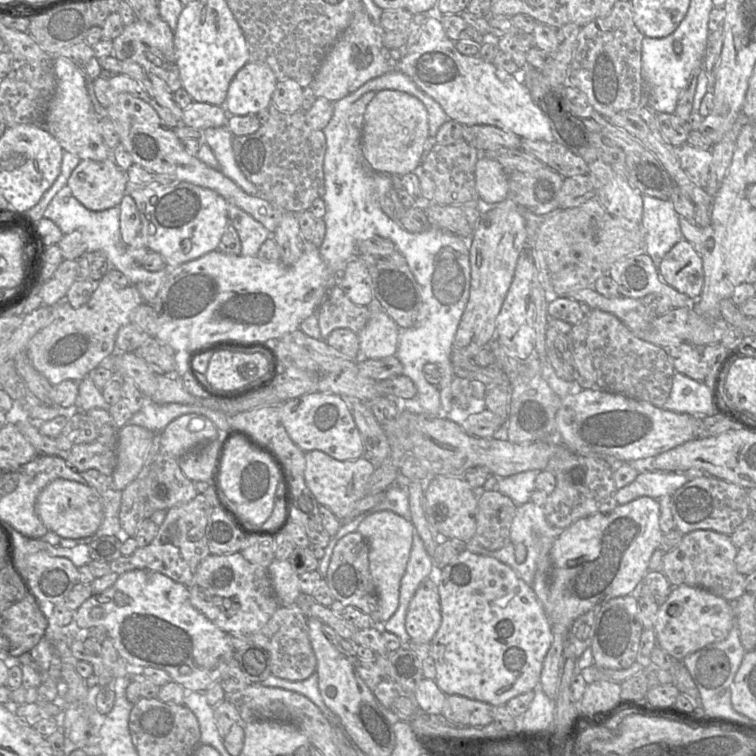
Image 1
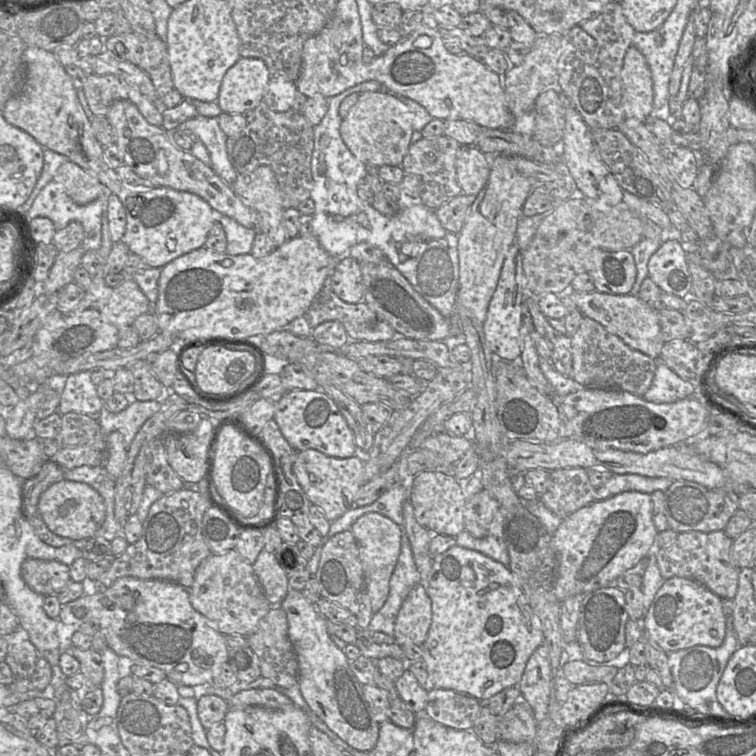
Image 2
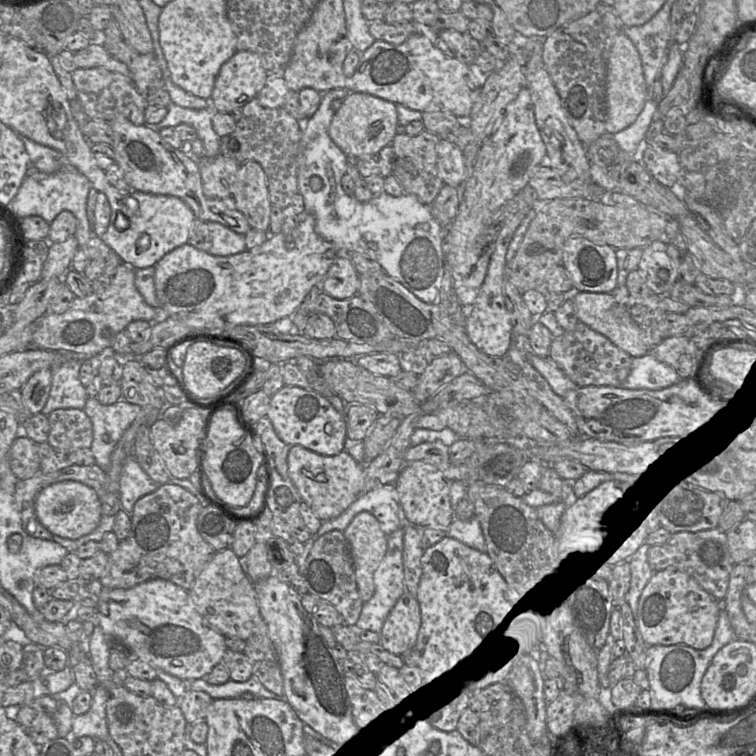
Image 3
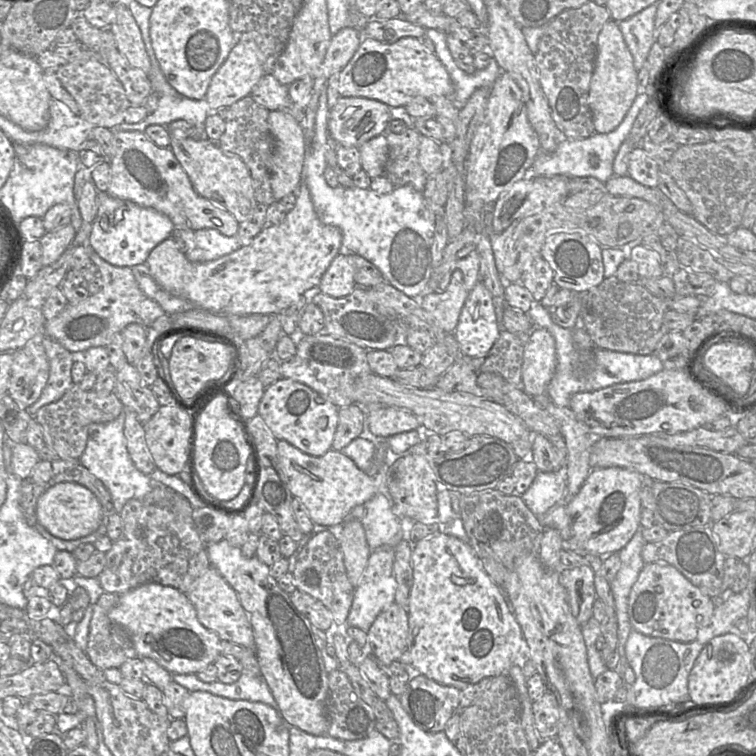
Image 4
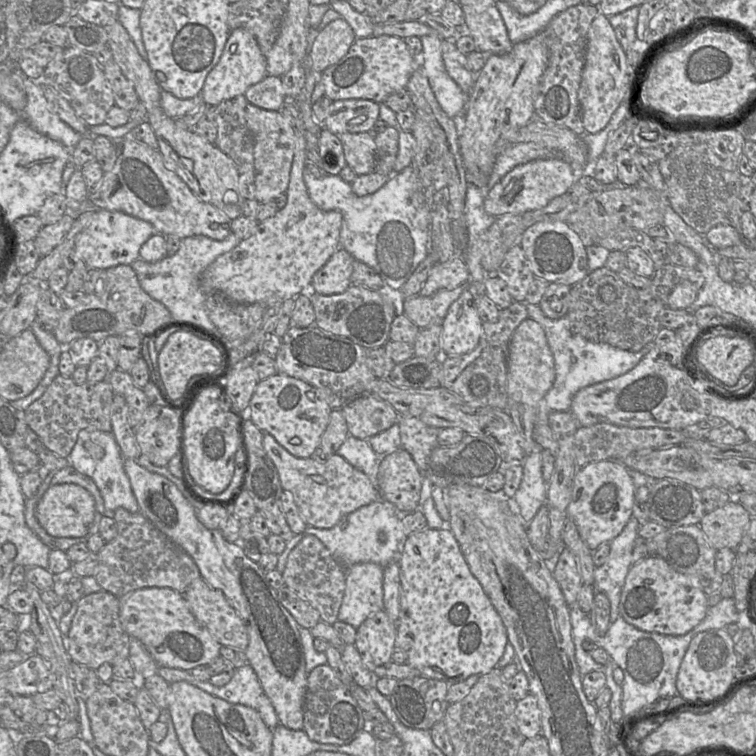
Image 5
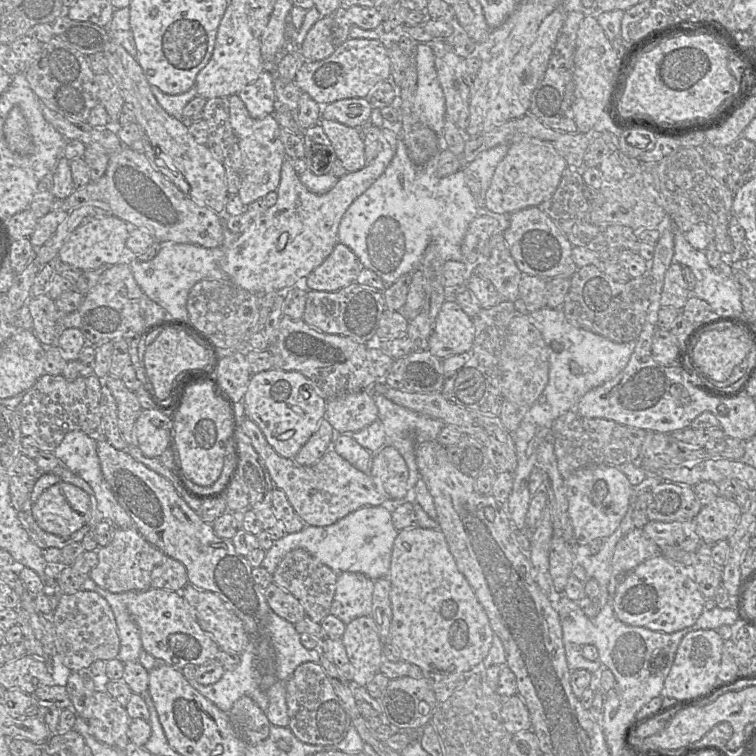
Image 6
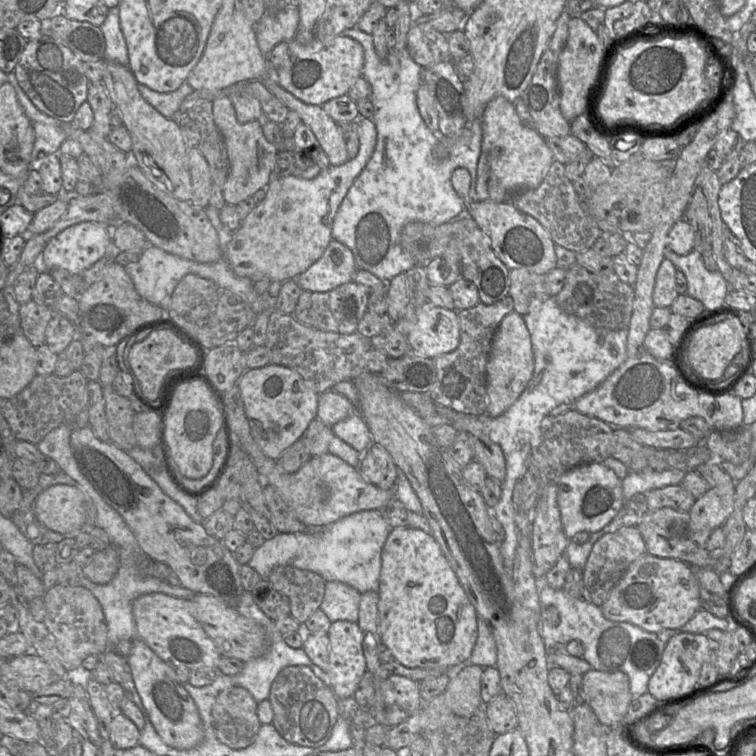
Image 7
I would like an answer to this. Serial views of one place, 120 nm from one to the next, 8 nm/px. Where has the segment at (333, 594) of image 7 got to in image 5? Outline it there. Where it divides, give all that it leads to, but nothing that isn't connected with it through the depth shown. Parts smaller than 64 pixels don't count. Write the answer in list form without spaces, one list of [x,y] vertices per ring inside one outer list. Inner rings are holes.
[[[371,562],[346,568],[339,621],[357,629],[370,615],[383,610],[383,573],[384,567]]]

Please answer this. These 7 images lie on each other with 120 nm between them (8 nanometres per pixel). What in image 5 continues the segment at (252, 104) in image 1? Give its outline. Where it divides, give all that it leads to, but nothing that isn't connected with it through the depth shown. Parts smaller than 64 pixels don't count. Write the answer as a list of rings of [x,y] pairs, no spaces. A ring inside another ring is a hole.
[[[236,28],[230,30],[223,53],[208,73],[200,94],[208,106],[216,106],[238,95],[244,95],[249,87],[260,82],[267,74],[266,58],[254,36],[243,28]]]

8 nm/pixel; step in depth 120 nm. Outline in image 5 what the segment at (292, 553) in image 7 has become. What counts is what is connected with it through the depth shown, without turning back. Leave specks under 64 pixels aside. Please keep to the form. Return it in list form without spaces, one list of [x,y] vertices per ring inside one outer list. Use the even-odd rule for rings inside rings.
[[[378,500],[366,506],[355,510],[345,516],[339,523],[330,529],[320,529],[312,526],[307,526],[304,534],[294,535],[286,542],[284,551],[279,555],[276,570],[280,573],[284,571],[287,557],[291,550],[303,539],[305,535],[316,536],[329,550],[331,555],[344,567],[350,567],[358,563],[375,563],[382,567],[388,566],[391,562],[399,560],[399,555],[402,550],[402,544],[405,540],[405,535],[402,527],[402,522],[398,518],[398,513],[408,513],[398,510],[394,505],[386,500]]]

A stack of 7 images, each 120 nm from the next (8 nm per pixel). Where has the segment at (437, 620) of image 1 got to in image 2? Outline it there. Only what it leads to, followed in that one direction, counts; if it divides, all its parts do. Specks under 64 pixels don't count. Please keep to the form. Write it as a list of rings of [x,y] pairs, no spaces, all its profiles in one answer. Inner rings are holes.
[[[418,583],[404,599],[401,608],[397,614],[394,625],[394,640],[400,646],[406,644],[415,644],[421,646],[425,641],[432,620],[431,599],[427,594],[425,587]]]

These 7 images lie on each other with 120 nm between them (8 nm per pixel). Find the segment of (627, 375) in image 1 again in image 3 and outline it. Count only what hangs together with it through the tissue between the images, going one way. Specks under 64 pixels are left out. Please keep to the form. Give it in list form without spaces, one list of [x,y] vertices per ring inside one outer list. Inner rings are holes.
[[[580,322],[573,330],[566,331],[553,340],[550,358],[580,388],[622,387],[621,384],[629,376],[633,363],[633,357],[619,349],[602,334]]]

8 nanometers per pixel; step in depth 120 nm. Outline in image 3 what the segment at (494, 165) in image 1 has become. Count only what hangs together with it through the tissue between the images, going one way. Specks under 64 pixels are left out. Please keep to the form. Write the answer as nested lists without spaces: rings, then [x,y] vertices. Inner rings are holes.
[[[440,140],[436,151],[439,177],[447,185],[459,187],[467,179],[463,150],[451,142]]]

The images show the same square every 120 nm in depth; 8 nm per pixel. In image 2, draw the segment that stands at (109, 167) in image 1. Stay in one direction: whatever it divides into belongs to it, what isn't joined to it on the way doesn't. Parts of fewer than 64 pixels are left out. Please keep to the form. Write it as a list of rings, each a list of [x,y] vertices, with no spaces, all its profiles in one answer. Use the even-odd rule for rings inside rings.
[[[72,161],[63,163],[52,181],[61,184],[78,205],[89,204],[108,191],[95,176]]]

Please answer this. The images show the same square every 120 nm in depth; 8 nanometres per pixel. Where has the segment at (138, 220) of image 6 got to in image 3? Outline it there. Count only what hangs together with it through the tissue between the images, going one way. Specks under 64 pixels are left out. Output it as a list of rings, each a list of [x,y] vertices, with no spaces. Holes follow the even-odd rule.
[[[116,117],[111,122],[114,141],[115,164],[124,172],[128,187],[155,195],[175,196],[183,200],[197,220],[218,222],[234,232],[245,235],[252,227],[245,216],[220,199],[205,196],[202,188],[199,161],[189,153],[175,149],[160,136],[159,132],[145,124],[135,125],[125,117]]]

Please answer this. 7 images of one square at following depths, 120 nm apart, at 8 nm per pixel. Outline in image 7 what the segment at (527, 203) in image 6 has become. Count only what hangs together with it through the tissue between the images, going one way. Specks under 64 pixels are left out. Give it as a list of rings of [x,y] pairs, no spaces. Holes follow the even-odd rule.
[[[501,96],[495,97],[485,106],[480,123],[482,142],[476,178],[477,199],[504,202],[512,192],[538,187],[554,157],[546,140],[520,119],[513,103]]]

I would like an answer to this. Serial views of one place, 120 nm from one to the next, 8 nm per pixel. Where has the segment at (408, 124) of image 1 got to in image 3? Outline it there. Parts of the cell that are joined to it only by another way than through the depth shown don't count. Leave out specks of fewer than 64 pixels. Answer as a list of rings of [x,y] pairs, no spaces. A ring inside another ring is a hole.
[[[353,92],[343,99],[340,108],[335,111],[328,133],[333,142],[349,159],[364,159],[376,157],[382,148],[391,145],[397,135],[398,127],[398,113],[395,103],[370,94]]]

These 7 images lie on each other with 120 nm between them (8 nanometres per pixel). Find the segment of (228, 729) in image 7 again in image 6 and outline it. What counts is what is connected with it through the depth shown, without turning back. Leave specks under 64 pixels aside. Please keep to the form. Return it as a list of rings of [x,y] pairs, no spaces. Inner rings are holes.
[[[240,697],[227,715],[237,735],[248,746],[256,745],[269,736],[271,724],[265,712],[250,697]]]

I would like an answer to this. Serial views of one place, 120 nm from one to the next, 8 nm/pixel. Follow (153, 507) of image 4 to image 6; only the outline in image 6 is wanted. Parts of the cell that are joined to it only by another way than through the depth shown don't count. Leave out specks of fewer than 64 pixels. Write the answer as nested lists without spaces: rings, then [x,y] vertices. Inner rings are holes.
[[[115,529],[111,542],[97,550],[98,563],[88,574],[96,585],[112,593],[165,589],[180,592],[188,582],[184,565],[145,540],[136,529]]]

